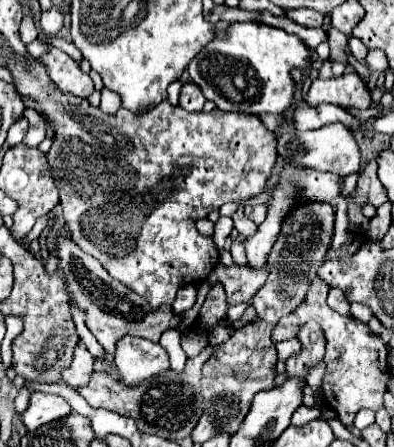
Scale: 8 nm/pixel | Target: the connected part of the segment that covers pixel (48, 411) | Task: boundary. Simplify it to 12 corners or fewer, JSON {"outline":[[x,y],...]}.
{"outline":[[31,393],[23,411],[25,427],[41,425],[71,415],[71,405],[53,393]]}

